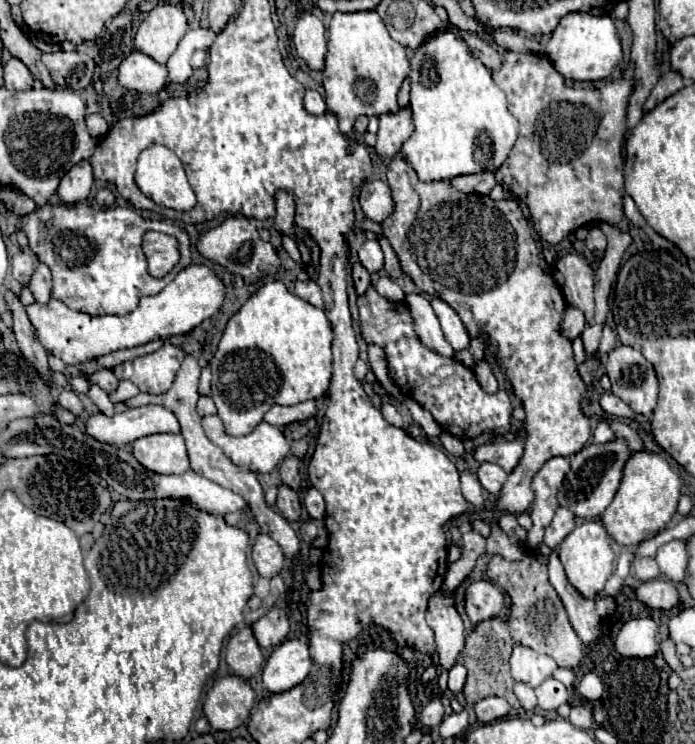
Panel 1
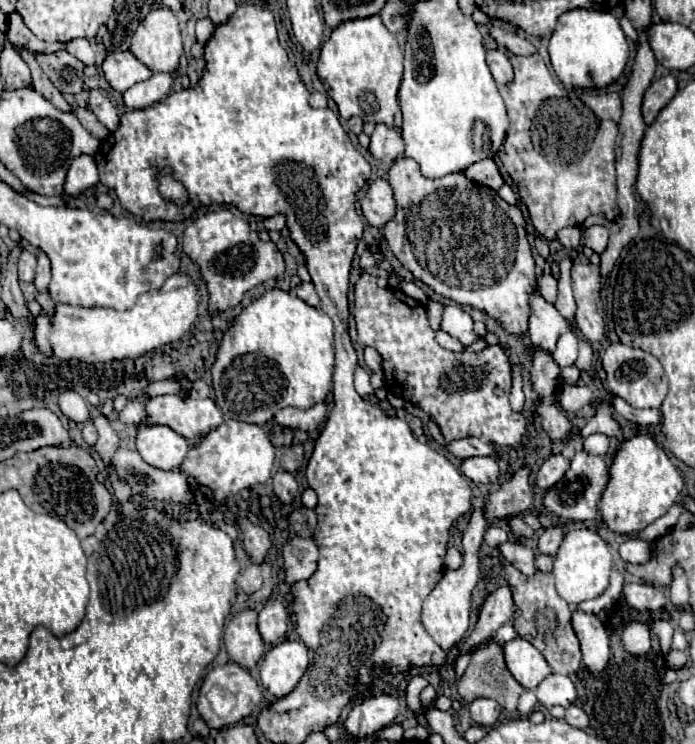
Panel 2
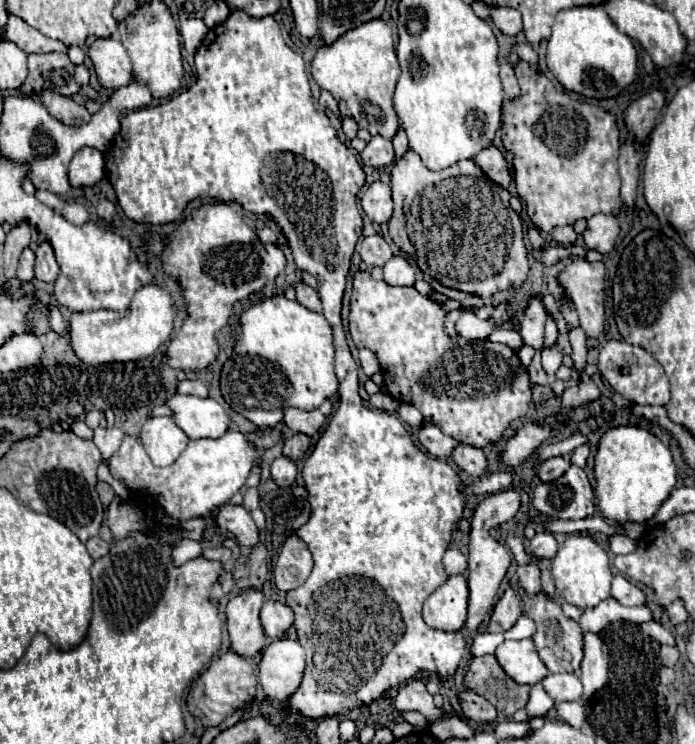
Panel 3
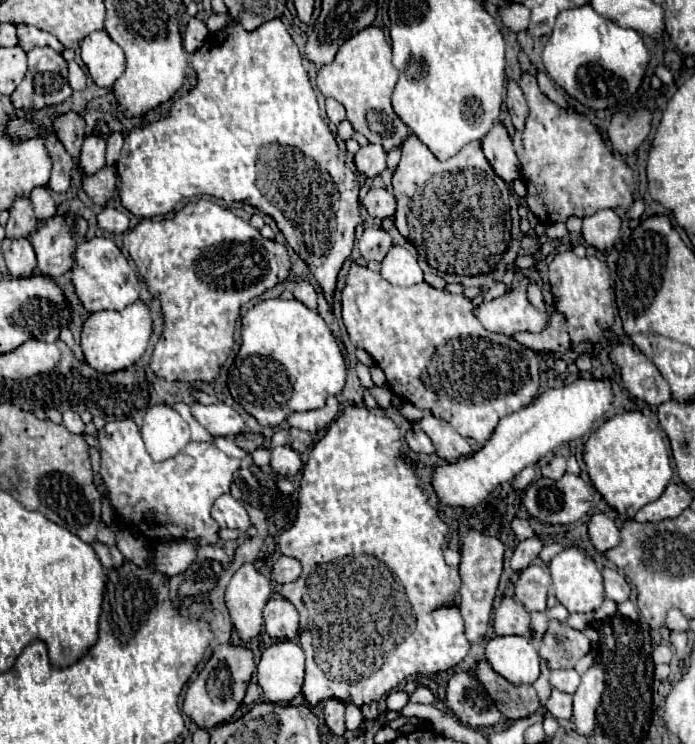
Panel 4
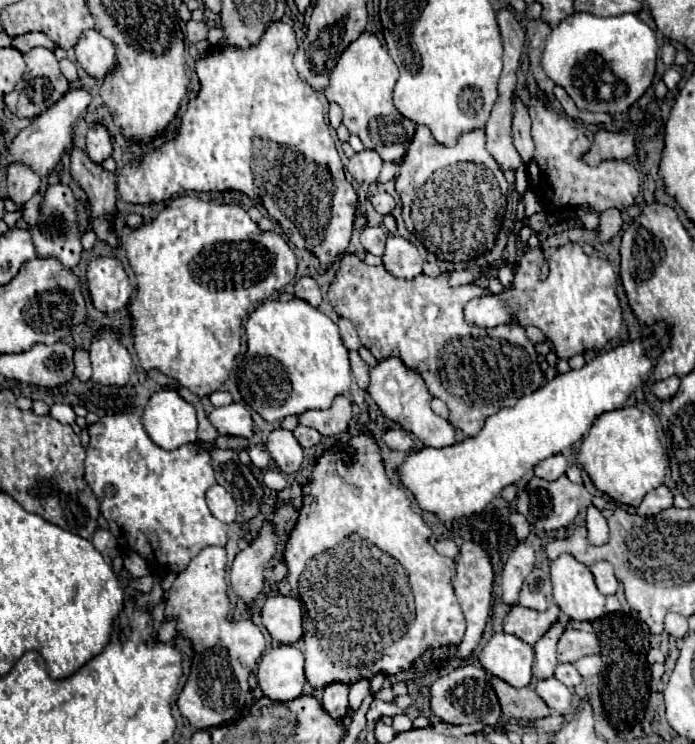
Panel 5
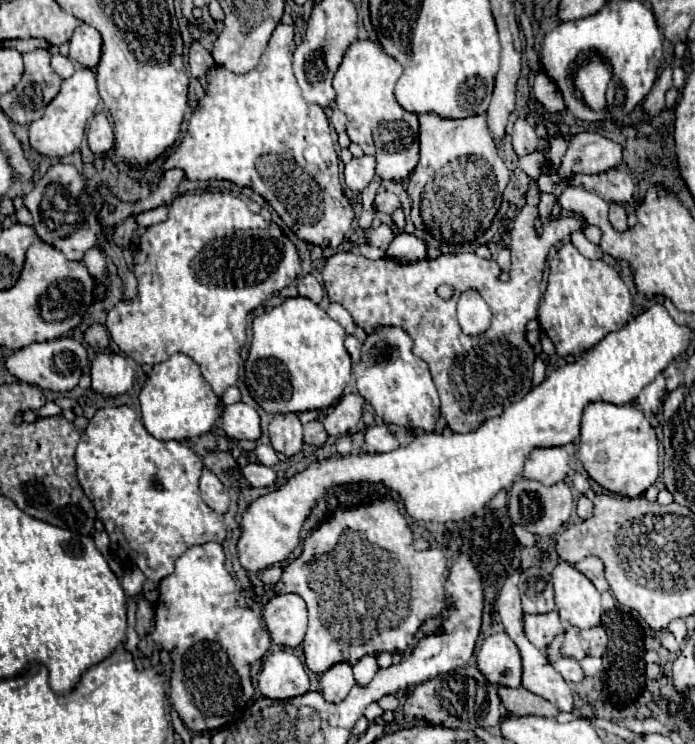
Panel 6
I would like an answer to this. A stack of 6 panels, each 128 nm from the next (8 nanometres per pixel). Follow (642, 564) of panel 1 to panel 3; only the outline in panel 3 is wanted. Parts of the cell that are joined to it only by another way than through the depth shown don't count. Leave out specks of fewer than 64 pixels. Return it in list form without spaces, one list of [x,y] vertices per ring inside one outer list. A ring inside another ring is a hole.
[[[610,536],[608,548],[612,554],[628,554],[632,552],[632,548],[636,548],[636,540],[630,540],[626,536]]]

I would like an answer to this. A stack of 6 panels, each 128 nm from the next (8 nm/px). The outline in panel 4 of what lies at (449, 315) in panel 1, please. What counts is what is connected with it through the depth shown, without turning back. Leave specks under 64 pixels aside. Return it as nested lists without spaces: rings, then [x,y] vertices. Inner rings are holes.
[[[522,278],[518,280],[516,288],[512,288],[510,292],[490,302],[482,302],[476,312],[482,326],[490,332],[500,332],[508,336],[516,332],[524,332],[524,330],[528,332],[544,330],[550,322],[550,312],[540,312],[526,300],[528,284],[530,280]],[[514,298],[518,300],[514,302]]]

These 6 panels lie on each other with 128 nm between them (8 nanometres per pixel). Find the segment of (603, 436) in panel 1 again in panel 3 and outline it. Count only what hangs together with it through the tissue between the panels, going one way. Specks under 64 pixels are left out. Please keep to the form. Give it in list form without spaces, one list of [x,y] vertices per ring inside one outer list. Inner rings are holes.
[[[582,444],[582,446],[578,446],[574,452],[572,452],[572,464],[574,466],[586,466],[586,460],[588,460],[588,456],[590,456],[590,448],[588,448],[588,444]]]

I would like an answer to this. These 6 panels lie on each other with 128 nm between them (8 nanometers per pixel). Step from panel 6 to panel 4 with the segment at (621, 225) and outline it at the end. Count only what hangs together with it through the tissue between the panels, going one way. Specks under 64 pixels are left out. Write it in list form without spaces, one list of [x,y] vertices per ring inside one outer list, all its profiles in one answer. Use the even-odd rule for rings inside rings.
[[[600,210],[600,212],[584,218],[582,236],[596,250],[600,250],[600,252],[610,250],[614,246],[616,238],[620,236],[620,216],[612,210]]]

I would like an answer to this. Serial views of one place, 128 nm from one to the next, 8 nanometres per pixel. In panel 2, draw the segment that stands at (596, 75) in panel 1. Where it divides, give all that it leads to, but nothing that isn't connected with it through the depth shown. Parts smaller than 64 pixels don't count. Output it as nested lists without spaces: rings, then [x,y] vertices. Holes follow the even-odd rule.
[[[582,8],[568,10],[558,16],[548,52],[556,76],[570,88],[606,88],[622,76],[630,56],[630,48],[618,18],[612,12]]]

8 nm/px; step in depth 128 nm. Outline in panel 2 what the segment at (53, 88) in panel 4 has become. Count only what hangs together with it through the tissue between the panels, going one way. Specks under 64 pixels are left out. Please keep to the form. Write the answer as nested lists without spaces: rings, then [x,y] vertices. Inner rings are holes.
[[[66,50],[54,54],[36,54],[42,72],[62,94],[78,94],[84,86],[84,64]]]

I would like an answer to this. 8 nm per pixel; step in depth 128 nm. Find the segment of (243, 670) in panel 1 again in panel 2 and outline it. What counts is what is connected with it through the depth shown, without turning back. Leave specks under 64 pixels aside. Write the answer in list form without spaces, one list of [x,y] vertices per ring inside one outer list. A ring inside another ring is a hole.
[[[254,608],[240,610],[226,624],[224,644],[230,654],[230,660],[244,666],[254,668],[264,656],[264,640],[256,626],[258,612]]]

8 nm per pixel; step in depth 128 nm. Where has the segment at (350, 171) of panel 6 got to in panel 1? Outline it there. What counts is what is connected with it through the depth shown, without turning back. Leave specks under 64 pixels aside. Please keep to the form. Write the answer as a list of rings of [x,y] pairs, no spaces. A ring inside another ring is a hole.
[[[404,108],[396,114],[384,114],[380,116],[380,128],[376,132],[376,146],[374,150],[378,152],[378,156],[394,156],[396,152],[400,152],[402,144],[410,138],[414,130],[412,124],[412,116],[410,116],[410,108]]]

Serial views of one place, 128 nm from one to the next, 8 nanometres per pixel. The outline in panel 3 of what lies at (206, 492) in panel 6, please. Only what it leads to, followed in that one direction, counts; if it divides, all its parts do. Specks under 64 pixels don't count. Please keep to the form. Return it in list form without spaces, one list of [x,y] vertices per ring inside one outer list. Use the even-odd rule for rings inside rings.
[[[222,504],[218,508],[218,514],[214,514],[214,522],[218,522],[220,530],[230,532],[238,544],[252,548],[258,544],[260,532],[250,516],[250,512],[244,506],[238,504]]]

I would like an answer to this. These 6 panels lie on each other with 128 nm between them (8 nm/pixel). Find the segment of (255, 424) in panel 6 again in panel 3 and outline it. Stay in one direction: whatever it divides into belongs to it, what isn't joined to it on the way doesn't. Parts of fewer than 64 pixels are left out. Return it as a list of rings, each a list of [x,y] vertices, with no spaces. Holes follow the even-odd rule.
[[[176,394],[166,402],[172,412],[176,424],[192,438],[220,438],[226,434],[230,426],[228,412],[212,398],[196,398]]]

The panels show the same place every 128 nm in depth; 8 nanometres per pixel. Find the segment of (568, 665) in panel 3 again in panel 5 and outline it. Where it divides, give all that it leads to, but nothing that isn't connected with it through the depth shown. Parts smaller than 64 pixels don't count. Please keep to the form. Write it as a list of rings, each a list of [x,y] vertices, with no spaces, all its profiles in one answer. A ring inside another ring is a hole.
[[[566,630],[558,642],[558,662],[576,662],[582,656],[600,654],[600,640],[594,632]]]

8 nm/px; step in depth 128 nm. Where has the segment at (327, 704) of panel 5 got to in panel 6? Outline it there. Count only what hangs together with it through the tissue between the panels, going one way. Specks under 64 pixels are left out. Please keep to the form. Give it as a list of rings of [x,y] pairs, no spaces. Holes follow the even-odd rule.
[[[338,662],[320,674],[322,694],[328,702],[340,702],[348,696],[350,688],[356,684],[352,676],[352,666],[348,662]]]

